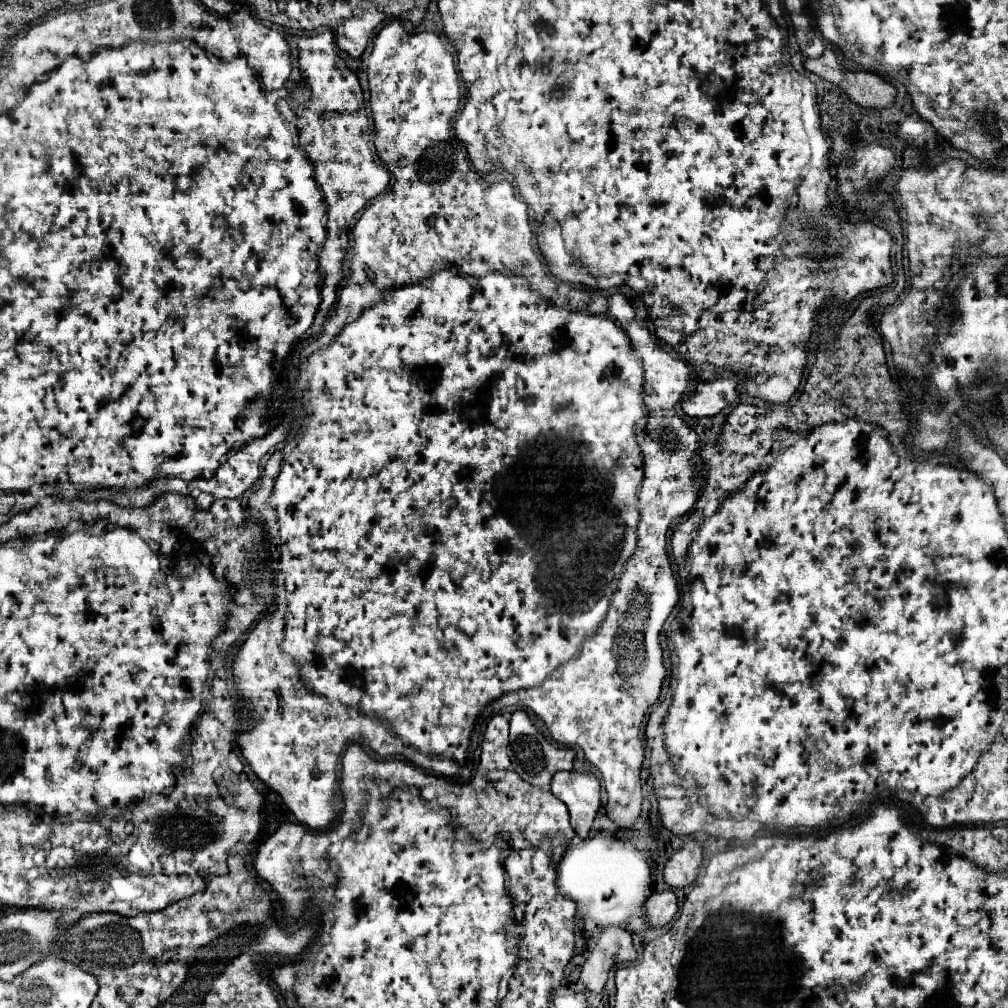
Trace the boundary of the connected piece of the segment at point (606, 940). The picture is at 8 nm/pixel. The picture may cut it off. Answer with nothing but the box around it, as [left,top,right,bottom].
[580,926,636,992]

